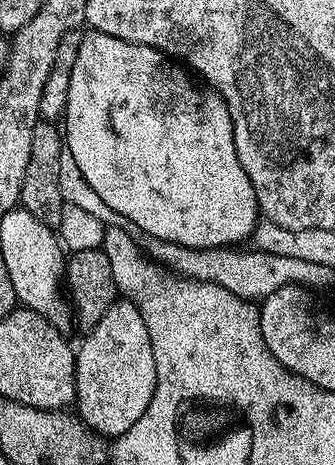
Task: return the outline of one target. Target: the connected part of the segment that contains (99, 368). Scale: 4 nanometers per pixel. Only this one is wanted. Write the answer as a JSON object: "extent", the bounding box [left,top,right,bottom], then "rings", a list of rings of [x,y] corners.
{"extent":[75,298,156,438],"rings":[[[117,298],[102,314],[98,326],[87,329],[84,341],[76,353],[76,403],[75,411],[86,426],[90,426],[97,434],[105,438],[115,438],[126,434],[142,414],[146,414],[146,406],[150,406],[150,398],[156,385],[156,367],[154,366],[154,350],[150,346],[150,330],[146,330],[146,322],[142,322],[142,314],[138,306],[127,298]]]}

